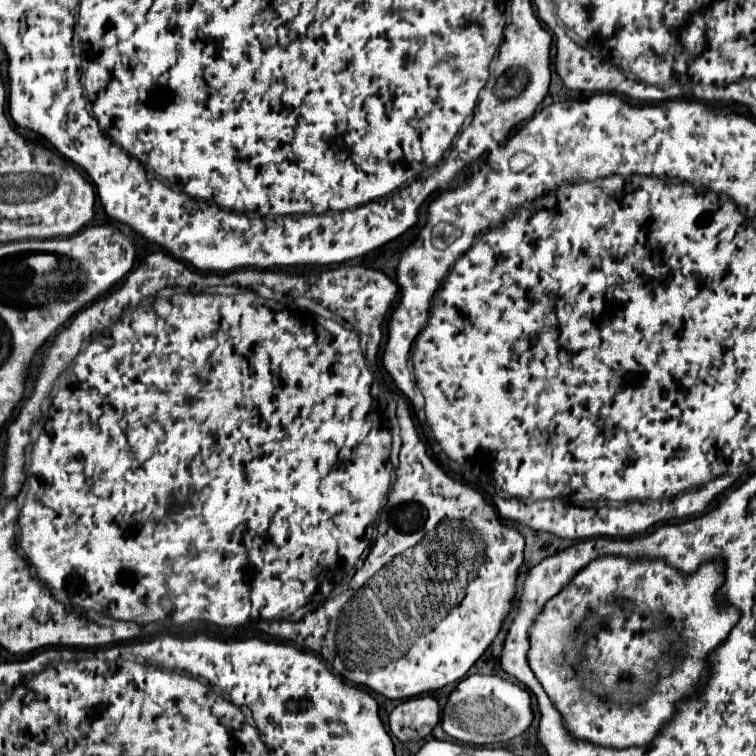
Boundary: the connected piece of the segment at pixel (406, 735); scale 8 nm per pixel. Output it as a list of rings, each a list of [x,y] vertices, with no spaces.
[[[425,695],[425,697],[413,697],[413,699],[407,699],[403,701],[401,705],[397,705],[391,715],[389,715],[389,729],[391,733],[399,739],[399,741],[419,741],[427,735],[431,735],[433,727],[441,721],[441,715],[439,715],[439,703],[435,697],[431,695]]]

